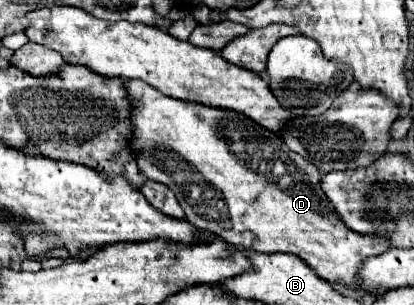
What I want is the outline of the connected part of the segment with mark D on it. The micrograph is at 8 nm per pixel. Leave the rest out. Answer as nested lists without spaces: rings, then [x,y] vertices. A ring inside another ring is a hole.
[[[126,79],[124,83],[134,105],[134,137],[130,141],[130,149],[136,153],[138,167],[148,179],[164,183],[174,191],[186,219],[196,229],[208,229],[234,247],[248,247],[260,253],[296,255],[304,259],[322,279],[350,289],[360,287],[358,271],[362,261],[392,247],[384,235],[360,235],[346,227],[320,187],[322,173],[318,167],[302,159],[298,153],[292,153],[276,133],[262,129],[236,111],[172,99],[142,81]]]

